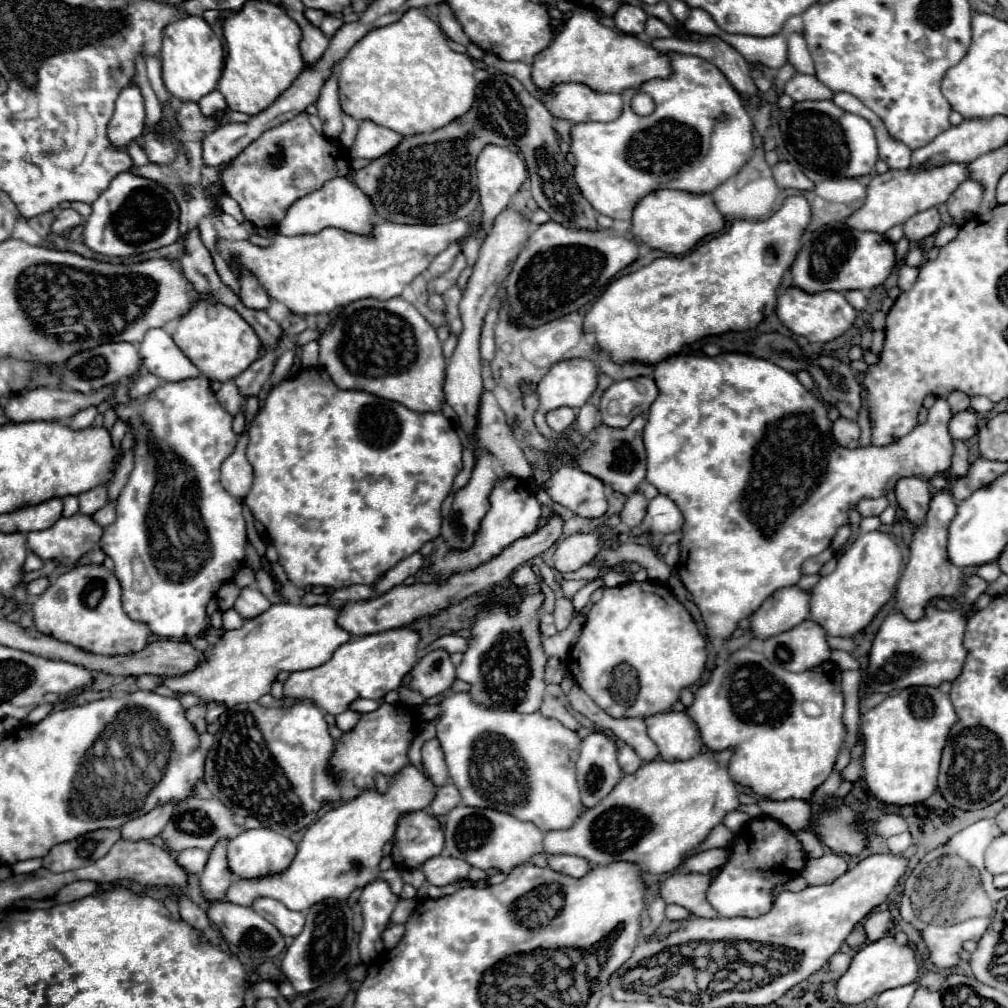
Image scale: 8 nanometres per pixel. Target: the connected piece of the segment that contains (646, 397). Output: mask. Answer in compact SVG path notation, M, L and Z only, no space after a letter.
M652 375L615 381L601 397L601 421L609 427L625 427L635 415L645 413L657 395Z

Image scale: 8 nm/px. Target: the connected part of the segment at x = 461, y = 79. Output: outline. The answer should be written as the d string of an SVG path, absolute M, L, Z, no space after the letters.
M409 9L399 21L369 31L345 55L339 63L339 99L343 101L343 111L357 121L371 119L401 135L417 135L439 129L471 109L477 89L473 73L475 63L471 57L455 53L447 45L445 33L423 13L423 9Z

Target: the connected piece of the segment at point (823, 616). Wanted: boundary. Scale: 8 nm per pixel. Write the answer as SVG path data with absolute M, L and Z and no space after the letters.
M871 531L859 535L845 555L839 559L837 569L819 579L809 599L809 619L819 623L827 635L853 637L865 629L877 611L891 599L893 587L901 573L901 551L893 537L885 531Z

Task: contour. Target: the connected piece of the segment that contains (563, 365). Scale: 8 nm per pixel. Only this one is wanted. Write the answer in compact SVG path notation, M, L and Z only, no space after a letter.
M567 359L551 367L537 385L543 411L557 407L581 407L597 389L601 369L589 359Z

